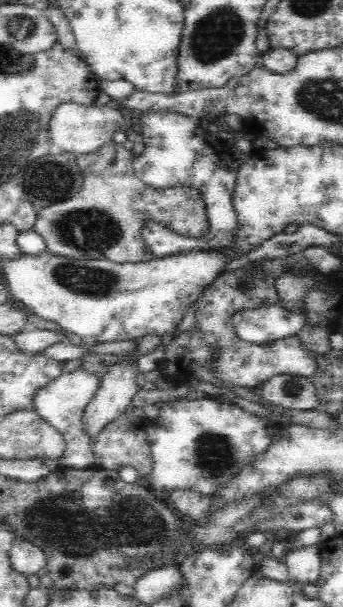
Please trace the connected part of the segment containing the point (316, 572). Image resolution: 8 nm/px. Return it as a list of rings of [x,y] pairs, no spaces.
[[[312,545],[299,548],[295,552],[290,552],[283,559],[289,569],[290,579],[302,586],[306,584],[317,584],[320,576],[320,547]]]

